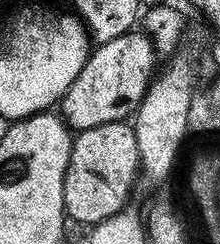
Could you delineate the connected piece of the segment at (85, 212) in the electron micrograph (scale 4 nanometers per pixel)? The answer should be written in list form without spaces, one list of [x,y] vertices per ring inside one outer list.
[[[121,120],[78,132],[64,175],[63,199],[68,218],[93,227],[124,210],[135,177],[139,175],[137,139],[132,124]]]

